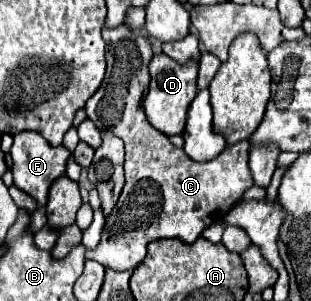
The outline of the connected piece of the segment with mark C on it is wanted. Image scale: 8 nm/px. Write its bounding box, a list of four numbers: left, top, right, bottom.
[86,26,254,270]

